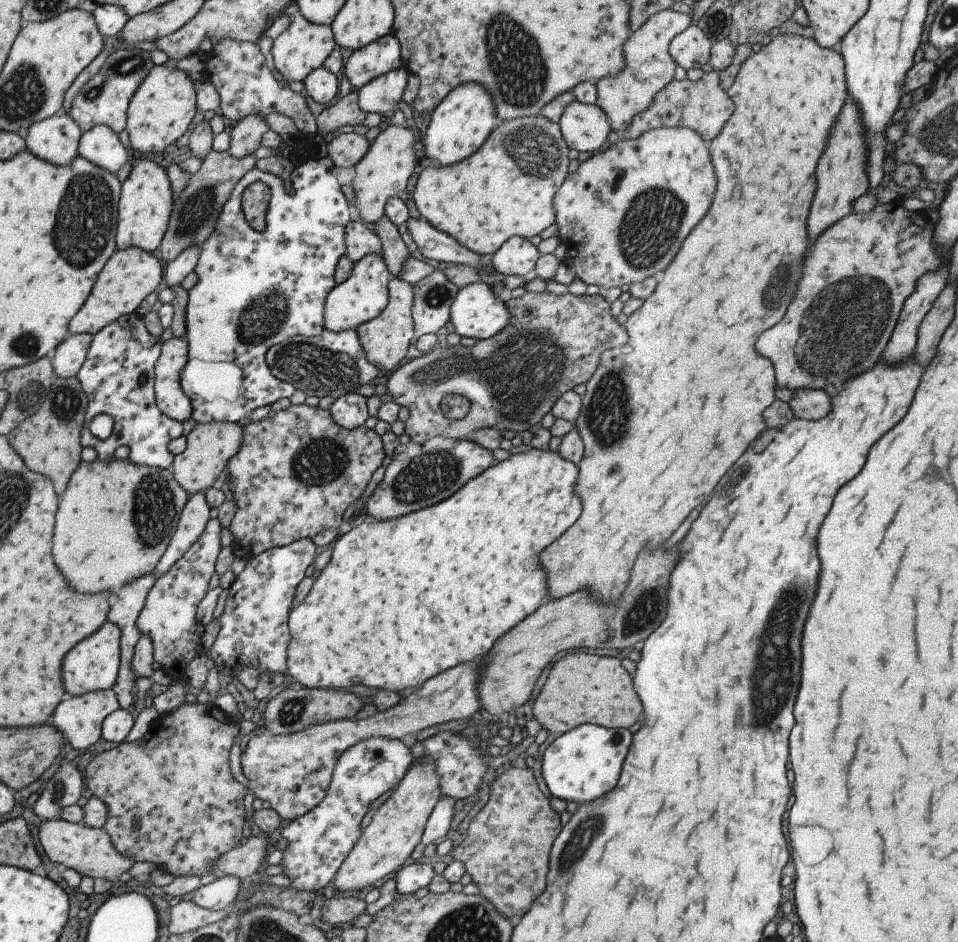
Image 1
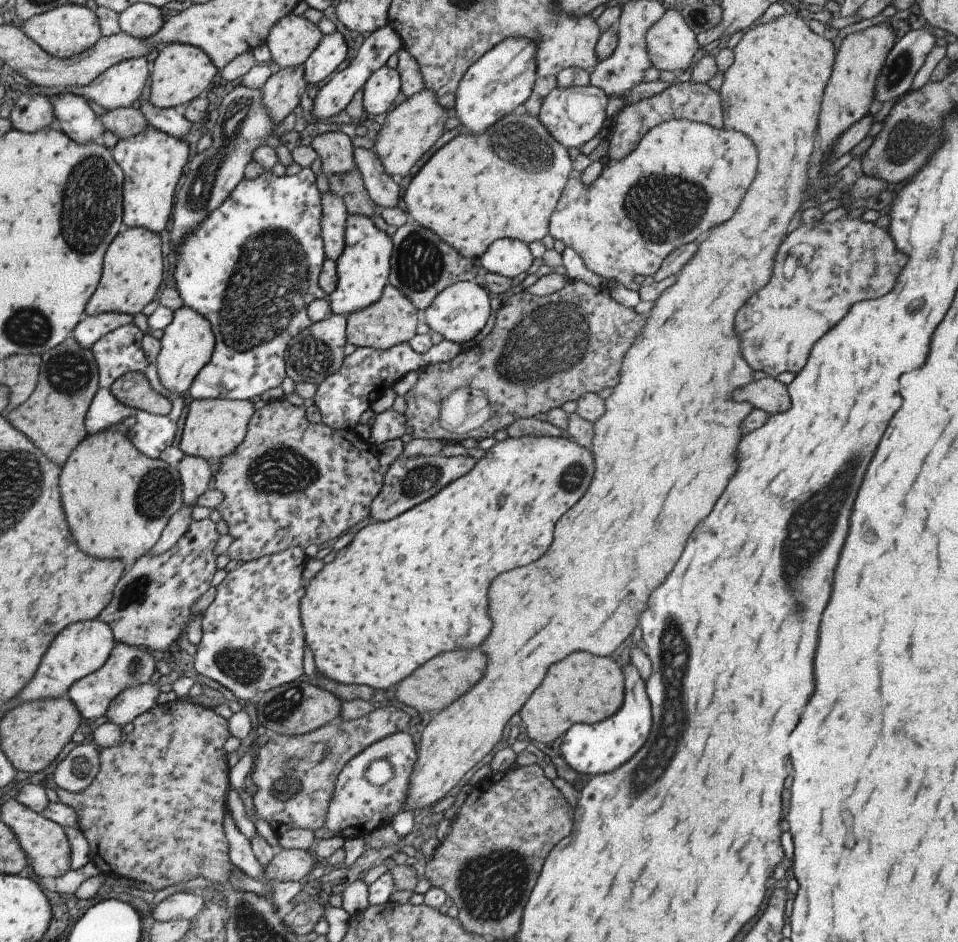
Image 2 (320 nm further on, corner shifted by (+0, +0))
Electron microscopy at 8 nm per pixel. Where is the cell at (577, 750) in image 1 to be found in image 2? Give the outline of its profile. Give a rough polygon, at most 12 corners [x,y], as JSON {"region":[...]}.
{"region":[[623,668],[613,716],[575,723],[558,754],[577,773],[617,768],[649,736],[645,684]]}

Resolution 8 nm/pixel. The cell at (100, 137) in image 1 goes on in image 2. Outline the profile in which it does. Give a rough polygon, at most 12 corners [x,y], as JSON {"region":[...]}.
{"region":[[82,96],[49,99],[55,128],[76,143],[105,130]]}

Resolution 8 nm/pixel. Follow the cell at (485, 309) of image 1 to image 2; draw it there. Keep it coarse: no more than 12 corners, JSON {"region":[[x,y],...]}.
{"region":[[457,281],[420,313],[430,332],[461,345],[485,326],[487,290]]}

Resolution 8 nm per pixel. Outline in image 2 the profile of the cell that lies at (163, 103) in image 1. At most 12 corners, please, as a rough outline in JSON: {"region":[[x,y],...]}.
{"region":[[197,47],[157,50],[148,78],[154,107],[182,109],[217,67]]}

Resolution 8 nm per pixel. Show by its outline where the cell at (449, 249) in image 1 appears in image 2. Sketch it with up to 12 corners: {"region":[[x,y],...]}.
{"region":[[353,149],[365,190],[381,208],[399,202],[397,180],[372,150]]}

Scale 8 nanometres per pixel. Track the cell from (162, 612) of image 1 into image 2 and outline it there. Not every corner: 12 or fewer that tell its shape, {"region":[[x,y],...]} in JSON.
{"region":[[215,523],[122,573],[97,620],[115,642],[172,651],[216,571]]}

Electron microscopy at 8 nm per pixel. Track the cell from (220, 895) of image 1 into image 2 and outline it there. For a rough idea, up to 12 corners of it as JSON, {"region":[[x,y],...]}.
{"region":[[174,892],[155,904],[157,921],[192,920],[204,896]]}

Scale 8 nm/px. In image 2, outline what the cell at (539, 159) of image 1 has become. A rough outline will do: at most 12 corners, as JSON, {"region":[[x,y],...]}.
{"region":[[536,116],[459,134],[409,182],[412,222],[477,260],[525,244],[574,172]]}

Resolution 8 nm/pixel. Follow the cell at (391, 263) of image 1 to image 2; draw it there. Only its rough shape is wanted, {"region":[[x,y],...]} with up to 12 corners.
{"region":[[357,168],[329,175],[328,190],[347,214],[372,216]]}

